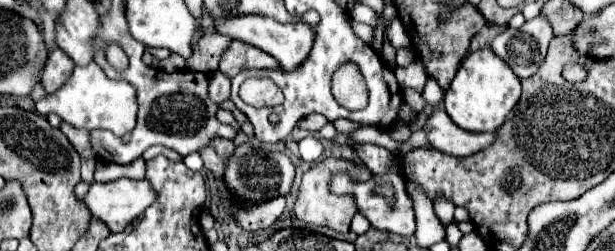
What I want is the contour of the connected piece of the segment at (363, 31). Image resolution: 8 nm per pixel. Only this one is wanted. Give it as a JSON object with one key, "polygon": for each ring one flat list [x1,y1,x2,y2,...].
{"polygon":[[349,19,349,23,351,23,351,29,359,35,359,39,363,39,365,43,371,43,371,39,373,39,373,31,371,31,369,25,365,25,365,23,357,23,357,21,353,21,353,19]]}

